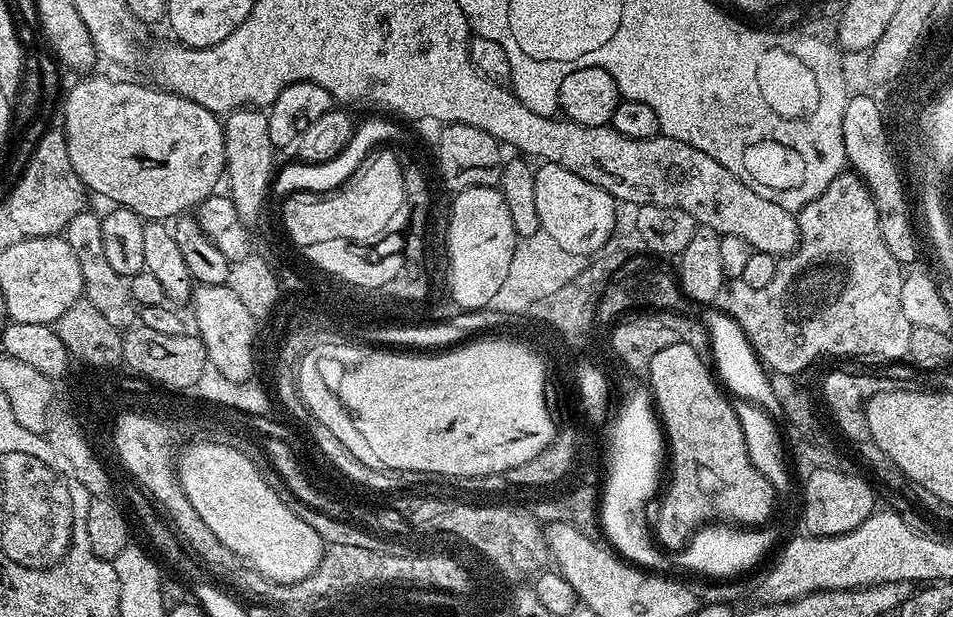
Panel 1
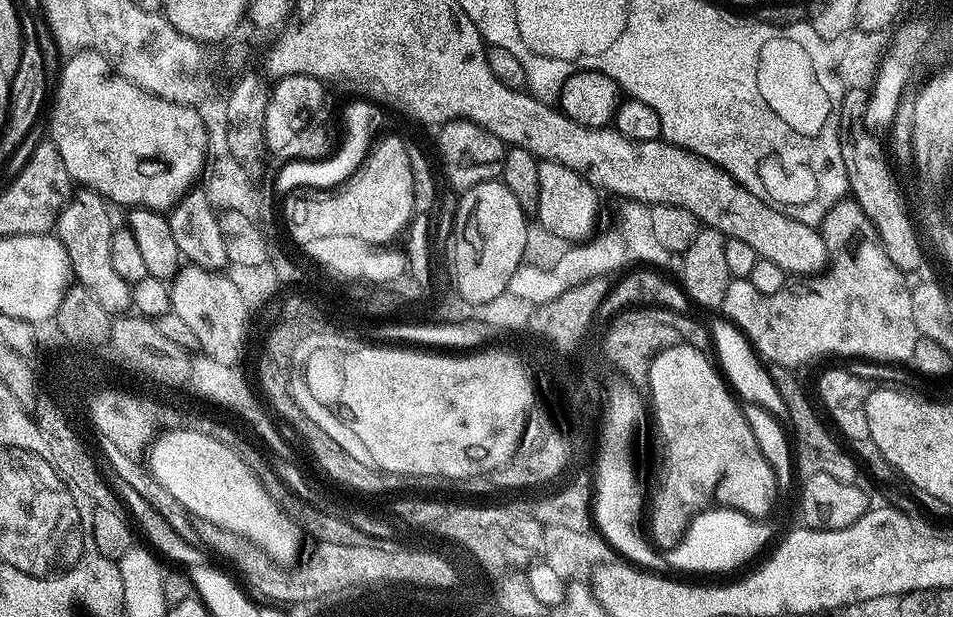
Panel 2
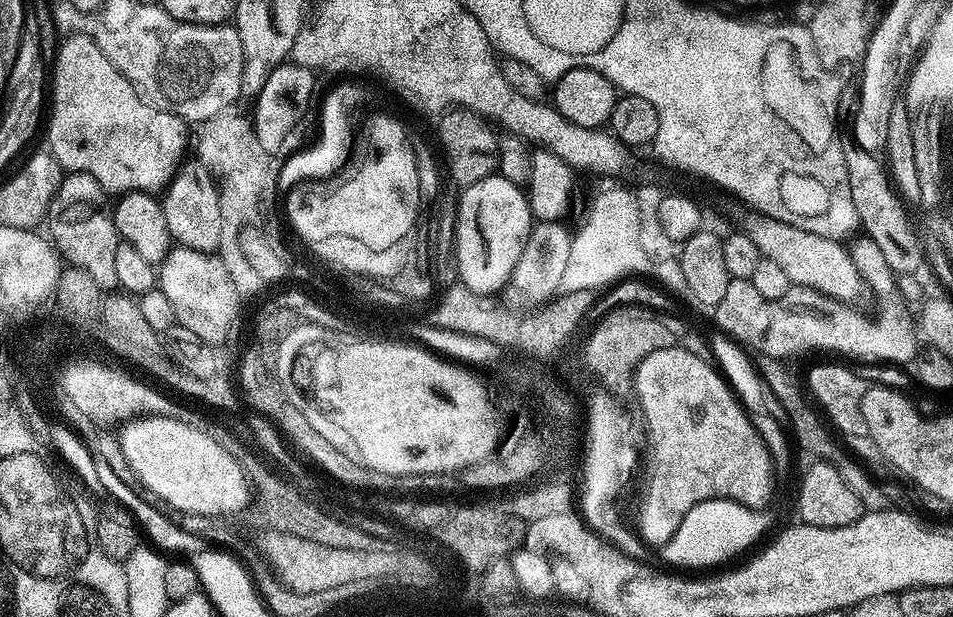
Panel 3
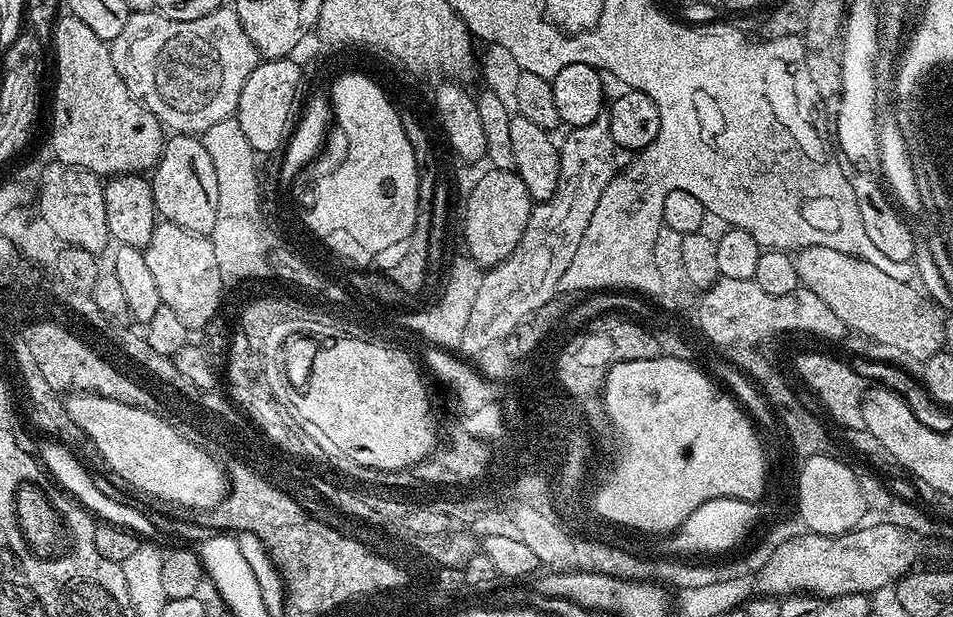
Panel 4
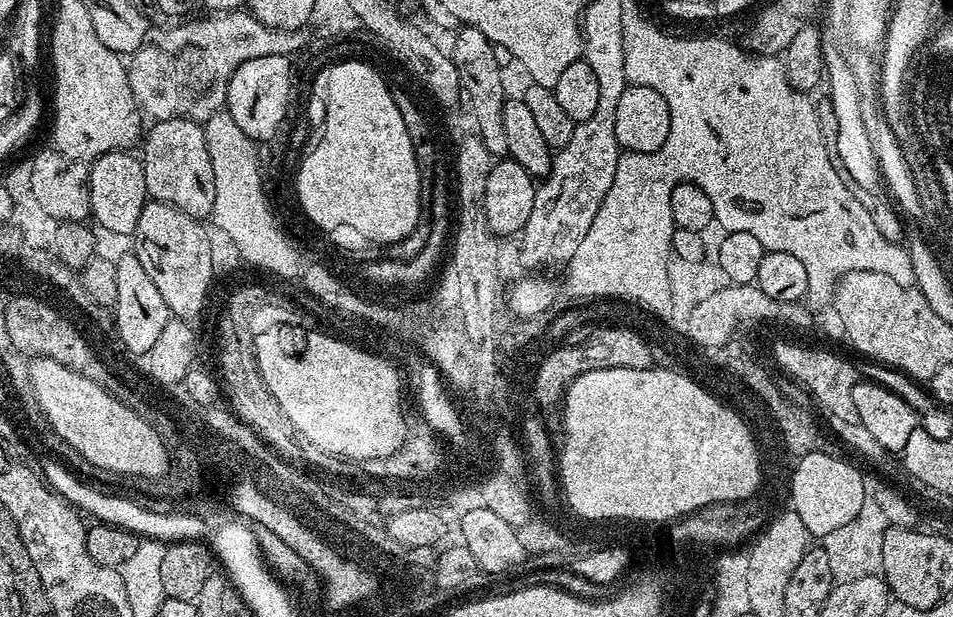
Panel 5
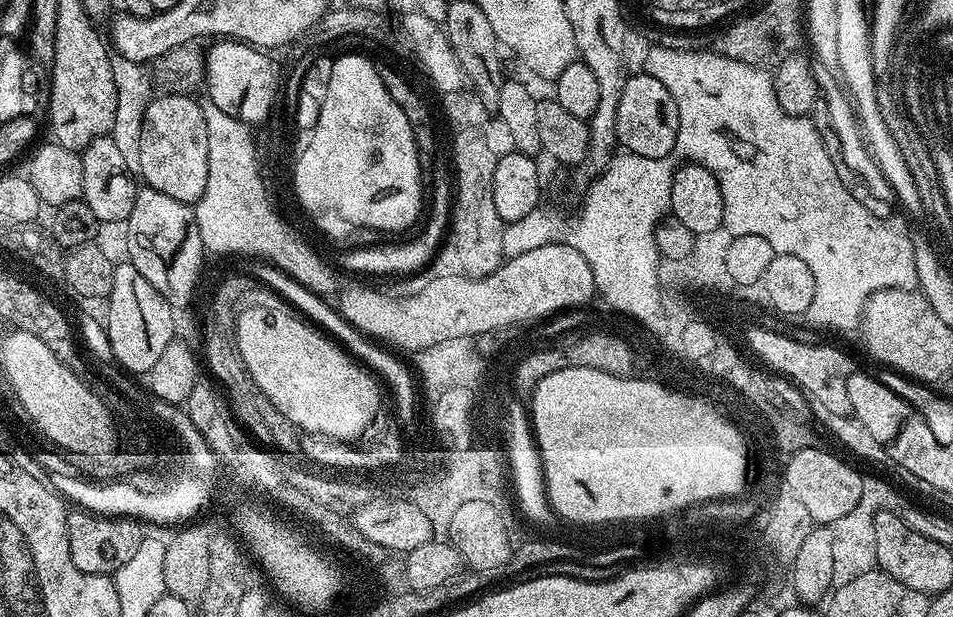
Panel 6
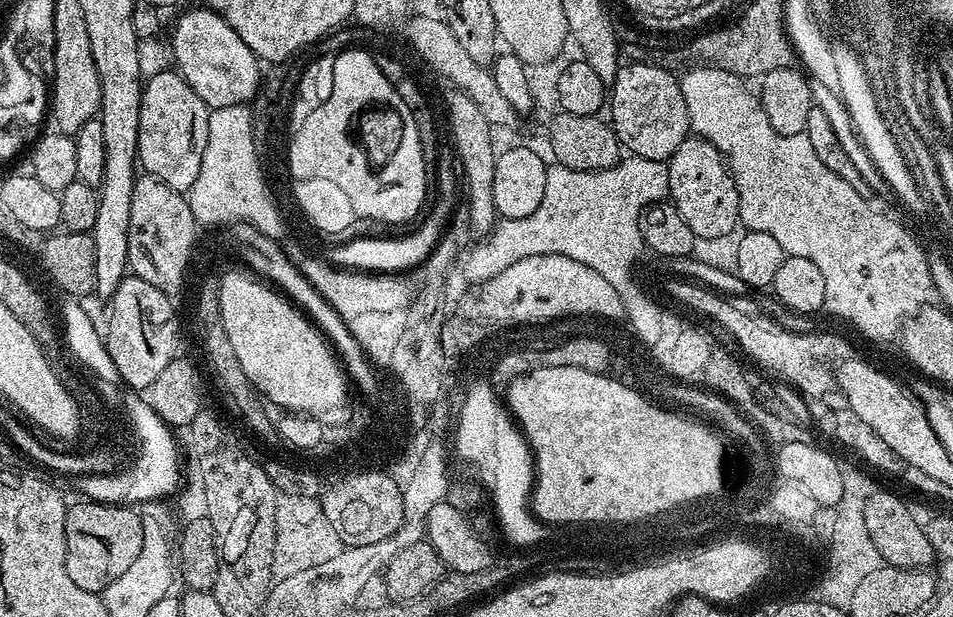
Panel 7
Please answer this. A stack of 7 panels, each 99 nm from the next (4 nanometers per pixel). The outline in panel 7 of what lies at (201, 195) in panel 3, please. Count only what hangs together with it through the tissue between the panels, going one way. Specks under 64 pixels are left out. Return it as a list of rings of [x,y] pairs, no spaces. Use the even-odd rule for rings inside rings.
[[[176,70],[145,79],[140,94],[138,114],[138,164],[147,175],[166,182],[175,192],[188,193],[202,170],[202,154],[208,141],[208,105],[194,94]]]

